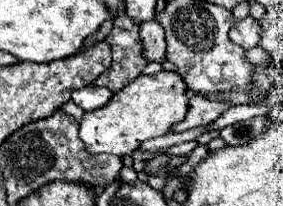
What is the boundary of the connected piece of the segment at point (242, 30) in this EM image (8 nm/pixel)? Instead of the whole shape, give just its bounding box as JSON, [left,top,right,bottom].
[229,16,263,50]

